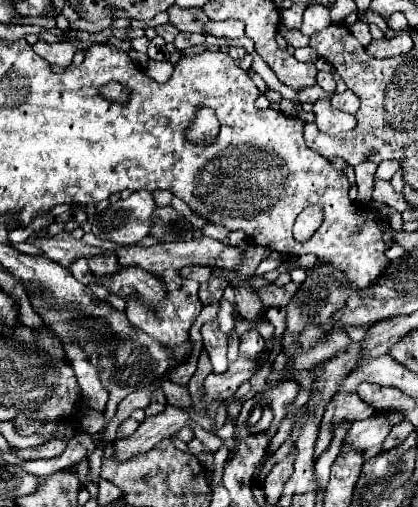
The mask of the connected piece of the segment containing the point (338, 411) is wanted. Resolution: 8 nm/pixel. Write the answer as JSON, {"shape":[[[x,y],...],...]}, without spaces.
{"shape":[[[355,392],[353,394],[341,394],[341,398],[331,398],[331,402],[325,406],[321,428],[329,430],[333,436],[335,428],[339,424],[353,424],[353,422],[365,420],[369,416],[373,416],[373,408],[367,406],[365,402],[361,402]]]}

